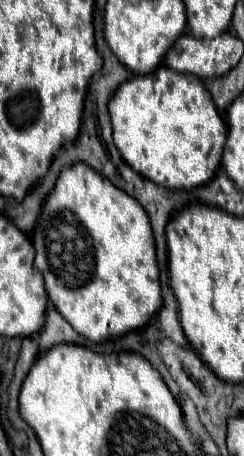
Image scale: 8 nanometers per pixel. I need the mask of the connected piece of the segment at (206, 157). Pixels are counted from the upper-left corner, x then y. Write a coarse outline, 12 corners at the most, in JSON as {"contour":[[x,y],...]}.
{"contour":[[132,75],[120,155],[168,189],[214,177],[226,123],[198,77]]}

